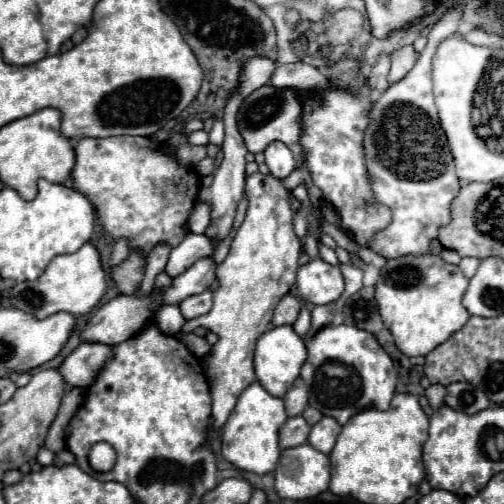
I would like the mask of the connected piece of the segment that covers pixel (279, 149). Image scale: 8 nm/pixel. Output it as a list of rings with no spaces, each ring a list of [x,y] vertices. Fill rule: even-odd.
[[[273,142],[265,148],[265,164],[277,178],[287,178],[295,170],[295,158],[283,142]]]

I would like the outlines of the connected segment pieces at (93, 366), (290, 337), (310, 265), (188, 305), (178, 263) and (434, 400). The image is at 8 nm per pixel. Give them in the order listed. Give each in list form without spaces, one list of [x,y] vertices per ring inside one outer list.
[[[83,342],[63,360],[59,372],[65,384],[87,388],[109,358],[111,358],[111,346]]]
[[[293,326],[271,328],[265,334],[261,334],[255,344],[255,376],[269,394],[281,398],[299,376],[305,356],[307,356],[307,350],[305,350],[303,338],[293,330]]]
[[[321,258],[307,262],[297,272],[297,290],[305,302],[329,304],[343,294],[345,282],[339,266],[331,266]]]
[[[205,290],[201,294],[195,294],[195,296],[189,296],[185,298],[179,308],[181,308],[181,314],[185,316],[185,320],[193,320],[197,316],[203,316],[211,310],[213,306],[213,300],[211,300],[211,290]]]
[[[189,232],[183,238],[183,242],[171,250],[165,272],[175,278],[181,272],[185,272],[187,268],[191,268],[197,260],[211,258],[215,254],[215,248],[217,248],[217,240],[209,238],[207,234],[191,234]]]
[[[431,384],[431,386],[425,390],[425,396],[427,396],[427,400],[429,400],[431,408],[433,408],[433,410],[437,410],[437,408],[441,408],[441,406],[443,406],[445,386],[441,386],[441,384]]]

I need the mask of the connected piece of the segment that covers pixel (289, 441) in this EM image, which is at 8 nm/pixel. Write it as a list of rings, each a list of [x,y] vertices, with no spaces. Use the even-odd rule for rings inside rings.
[[[297,416],[297,418],[289,418],[283,428],[279,430],[279,446],[281,450],[285,448],[295,448],[295,446],[301,446],[303,442],[307,442],[307,436],[309,436],[309,426],[305,422],[303,416]]]

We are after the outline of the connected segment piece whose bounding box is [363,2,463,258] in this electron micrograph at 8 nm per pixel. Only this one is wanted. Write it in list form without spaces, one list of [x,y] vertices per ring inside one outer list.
[[[459,2],[435,24],[413,70],[381,92],[369,112],[369,126],[363,136],[369,184],[373,198],[393,212],[391,224],[371,240],[371,248],[385,258],[429,254],[431,240],[437,238],[441,226],[449,224],[453,196],[461,190],[431,92],[431,56],[437,44],[459,24],[461,14],[463,4]]]

